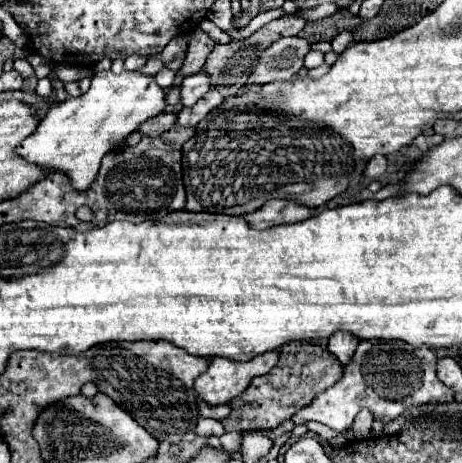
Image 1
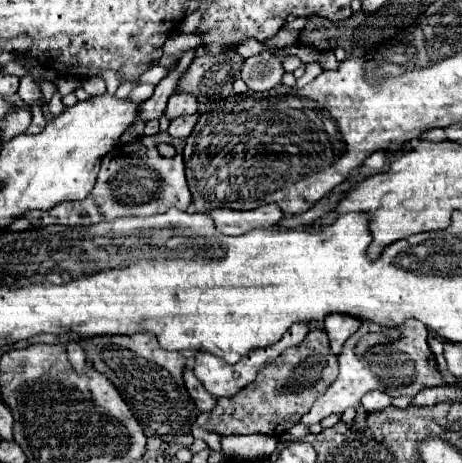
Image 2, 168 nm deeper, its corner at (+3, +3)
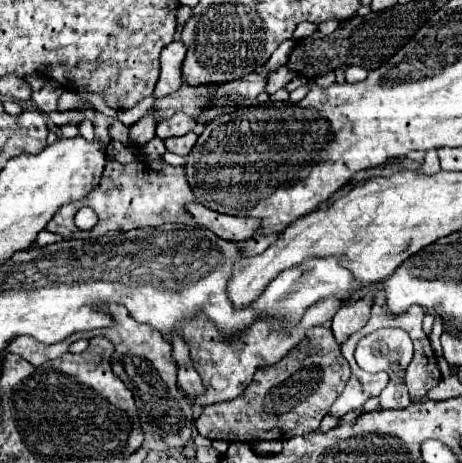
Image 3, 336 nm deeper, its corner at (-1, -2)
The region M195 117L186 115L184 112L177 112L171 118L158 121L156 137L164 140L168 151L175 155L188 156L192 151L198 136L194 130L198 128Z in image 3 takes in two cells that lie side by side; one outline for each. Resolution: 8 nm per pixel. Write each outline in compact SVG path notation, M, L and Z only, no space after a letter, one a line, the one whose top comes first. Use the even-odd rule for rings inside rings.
M177 112L171 118L158 121L156 137L166 140L174 136L182 136L188 132L194 132L198 128L198 122L195 117L186 115L184 112Z
M188 132L182 136L167 138L164 142L168 151L173 152L175 155L185 157L192 151L192 147L197 139L198 136L194 132Z

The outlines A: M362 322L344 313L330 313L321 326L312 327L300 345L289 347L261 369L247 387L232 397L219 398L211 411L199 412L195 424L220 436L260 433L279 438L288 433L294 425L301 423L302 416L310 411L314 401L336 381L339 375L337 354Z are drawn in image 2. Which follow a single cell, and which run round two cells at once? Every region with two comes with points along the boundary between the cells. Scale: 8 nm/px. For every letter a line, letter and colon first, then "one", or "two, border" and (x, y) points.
A: two, border (321, 325), (328, 337), (329, 348), (336, 354)

